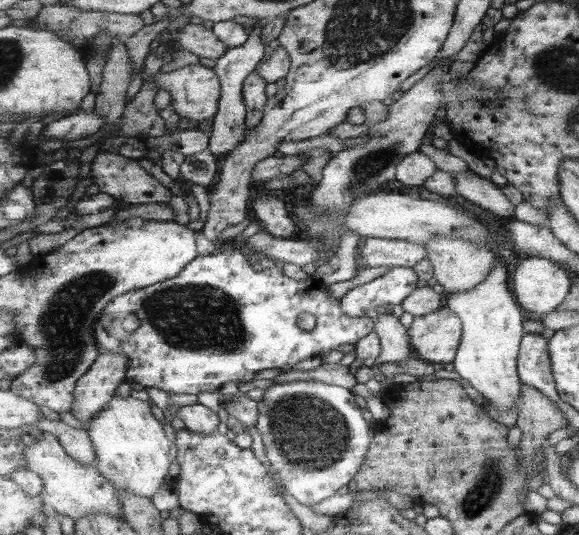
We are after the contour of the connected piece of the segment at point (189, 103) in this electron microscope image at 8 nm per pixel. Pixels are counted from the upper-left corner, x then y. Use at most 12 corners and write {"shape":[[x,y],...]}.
{"shape":[[195,63],[154,74],[180,118],[218,114],[222,84]]}

